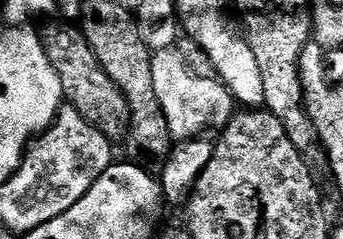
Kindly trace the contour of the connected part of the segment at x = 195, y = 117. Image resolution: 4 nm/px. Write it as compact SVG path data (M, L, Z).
M179 49L156 51L151 56L153 67L153 89L157 89L157 101L165 113L172 136L176 140L186 141L204 134L206 127L215 126L222 129L230 121L233 108L233 96L222 82L211 79L195 79L193 72L187 68Z

